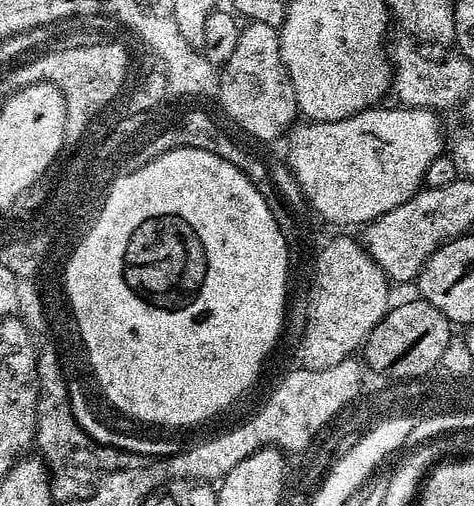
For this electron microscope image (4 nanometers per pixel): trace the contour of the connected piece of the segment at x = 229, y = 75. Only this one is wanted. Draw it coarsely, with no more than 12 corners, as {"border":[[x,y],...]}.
{"border":[[241,27],[216,98],[262,142],[300,111],[275,27]]}

